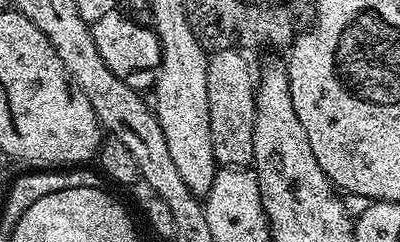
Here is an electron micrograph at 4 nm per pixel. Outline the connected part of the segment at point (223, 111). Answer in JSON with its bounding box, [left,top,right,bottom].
[207,53,255,169]

